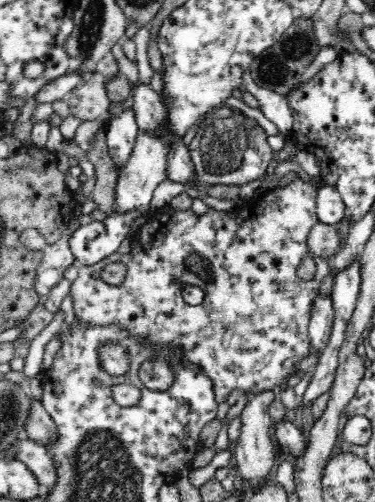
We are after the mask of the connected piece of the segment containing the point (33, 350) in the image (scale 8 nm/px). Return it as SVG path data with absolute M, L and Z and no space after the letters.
M59 310L54 314L51 323L49 323L35 339L30 341L28 353L26 357L24 357L24 366L21 370L23 379L29 379L37 373L44 372L42 361L44 358L45 345L49 343L49 339L51 339L56 332L63 330L63 319L65 319L65 313Z

